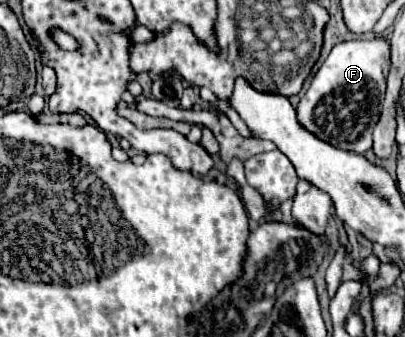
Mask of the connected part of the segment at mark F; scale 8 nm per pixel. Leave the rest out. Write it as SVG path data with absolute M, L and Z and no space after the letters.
M382 36L336 44L298 102L300 124L332 146L350 152L368 152L372 148L372 130L380 118L380 104L384 104L388 60L388 38Z

